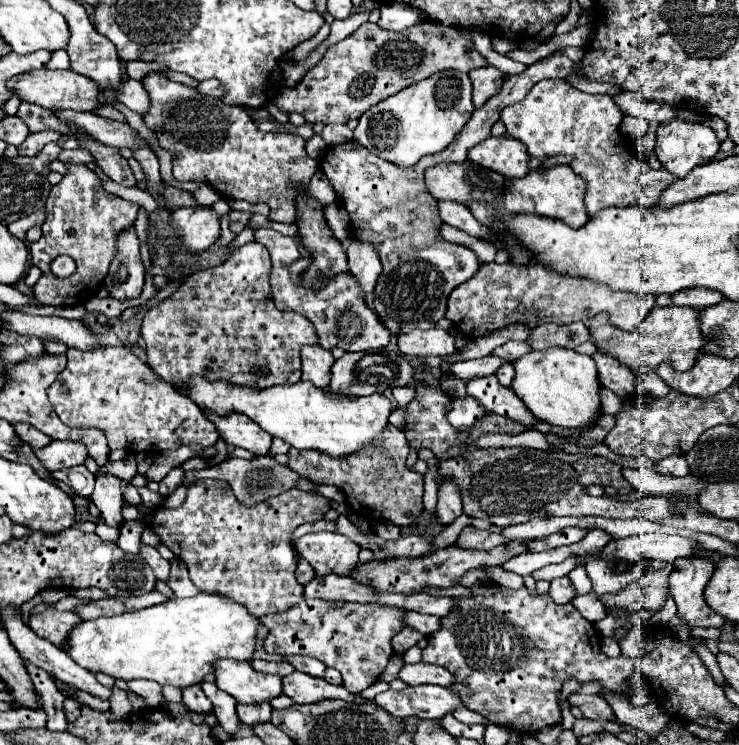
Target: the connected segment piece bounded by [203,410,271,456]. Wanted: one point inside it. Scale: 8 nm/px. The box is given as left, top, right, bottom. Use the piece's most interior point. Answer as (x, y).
(236, 429)

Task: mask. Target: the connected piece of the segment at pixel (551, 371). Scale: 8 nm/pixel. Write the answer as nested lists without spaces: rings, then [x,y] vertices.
[[[553,346],[547,350],[531,350],[529,354],[517,358],[513,366],[515,378],[511,388],[537,420],[563,428],[581,428],[599,412],[601,386],[597,380],[597,366],[591,356],[579,354],[573,348]]]

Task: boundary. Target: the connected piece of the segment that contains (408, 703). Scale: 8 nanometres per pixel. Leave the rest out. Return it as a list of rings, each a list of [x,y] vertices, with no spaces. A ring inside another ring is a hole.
[[[407,686],[405,690],[387,690],[377,694],[375,702],[399,718],[443,718],[463,706],[459,694],[443,686]]]

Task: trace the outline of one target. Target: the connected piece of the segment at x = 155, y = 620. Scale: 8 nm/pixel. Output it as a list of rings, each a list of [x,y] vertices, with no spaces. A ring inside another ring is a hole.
[[[199,592],[193,598],[173,598],[157,606],[149,606],[137,612],[127,612],[121,616],[111,618],[97,618],[77,624],[69,634],[69,656],[81,664],[89,672],[105,672],[113,678],[133,680],[133,678],[147,678],[159,684],[171,684],[177,688],[187,688],[211,674],[215,668],[213,664],[221,658],[233,660],[251,660],[255,646],[257,646],[257,630],[261,620],[251,614],[243,604],[235,602],[229,596],[213,594],[213,592]]]

